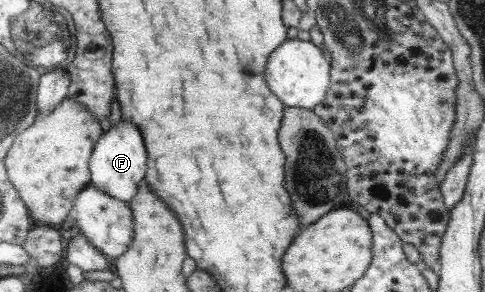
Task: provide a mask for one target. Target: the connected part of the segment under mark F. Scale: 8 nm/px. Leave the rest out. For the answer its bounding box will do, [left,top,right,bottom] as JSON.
[90,119,147,205]

